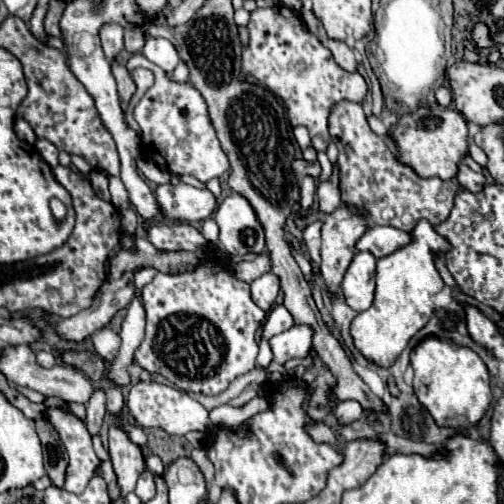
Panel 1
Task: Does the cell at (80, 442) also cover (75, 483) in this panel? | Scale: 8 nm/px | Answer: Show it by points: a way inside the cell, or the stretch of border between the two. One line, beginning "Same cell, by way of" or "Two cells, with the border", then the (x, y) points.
Same cell, by way of (73, 462)

